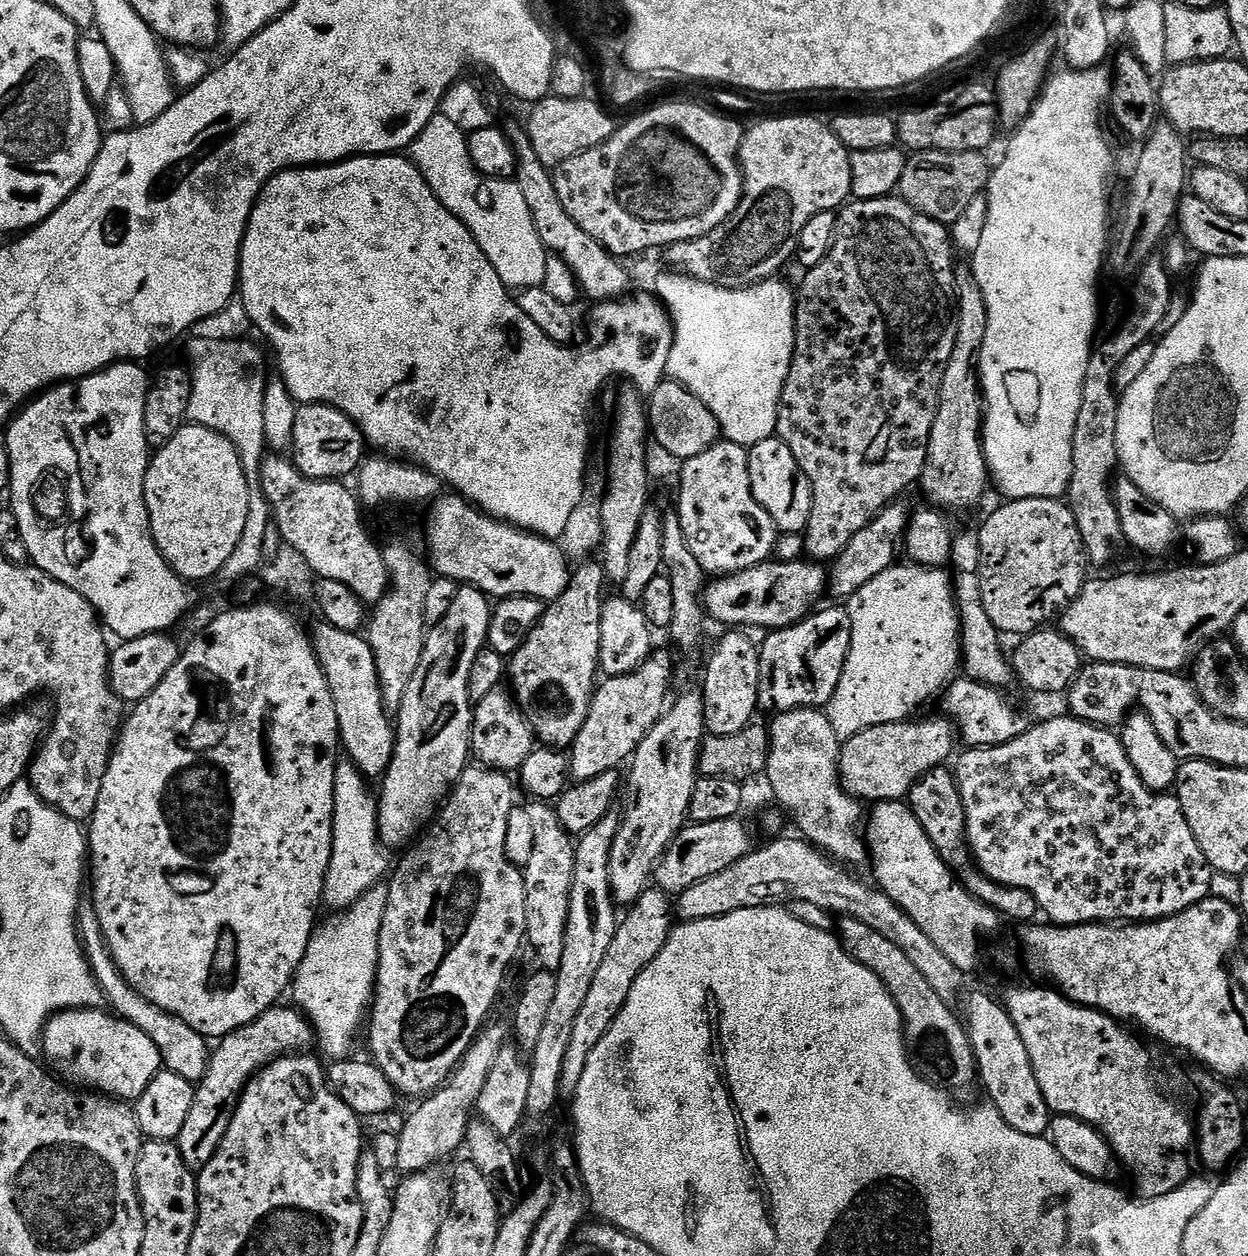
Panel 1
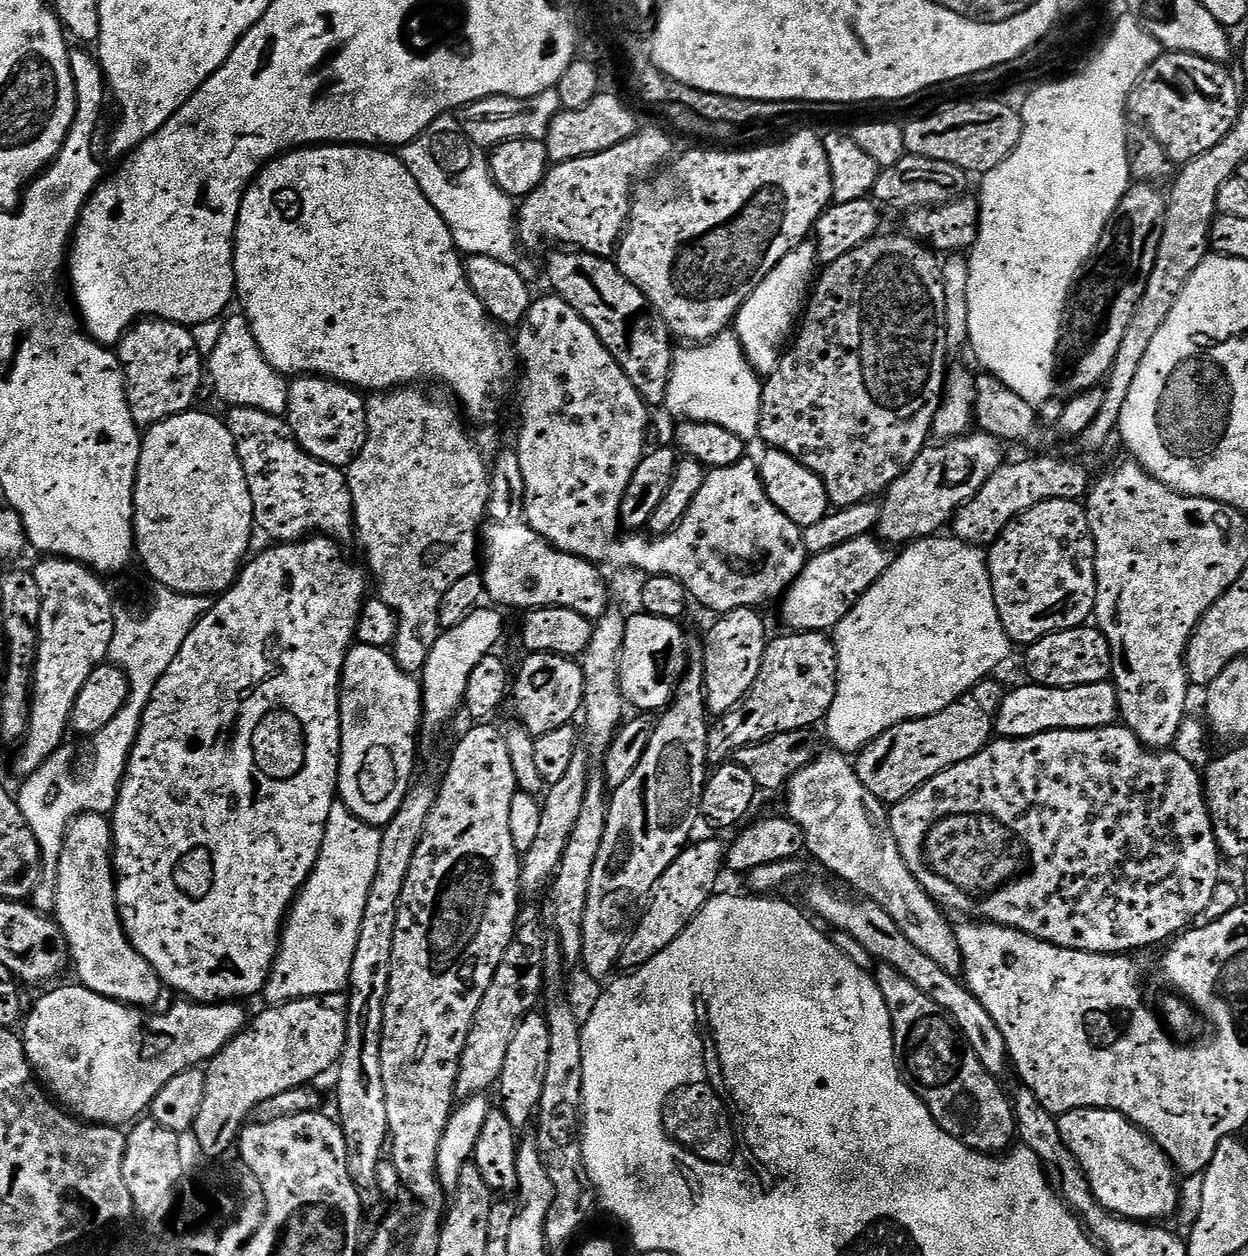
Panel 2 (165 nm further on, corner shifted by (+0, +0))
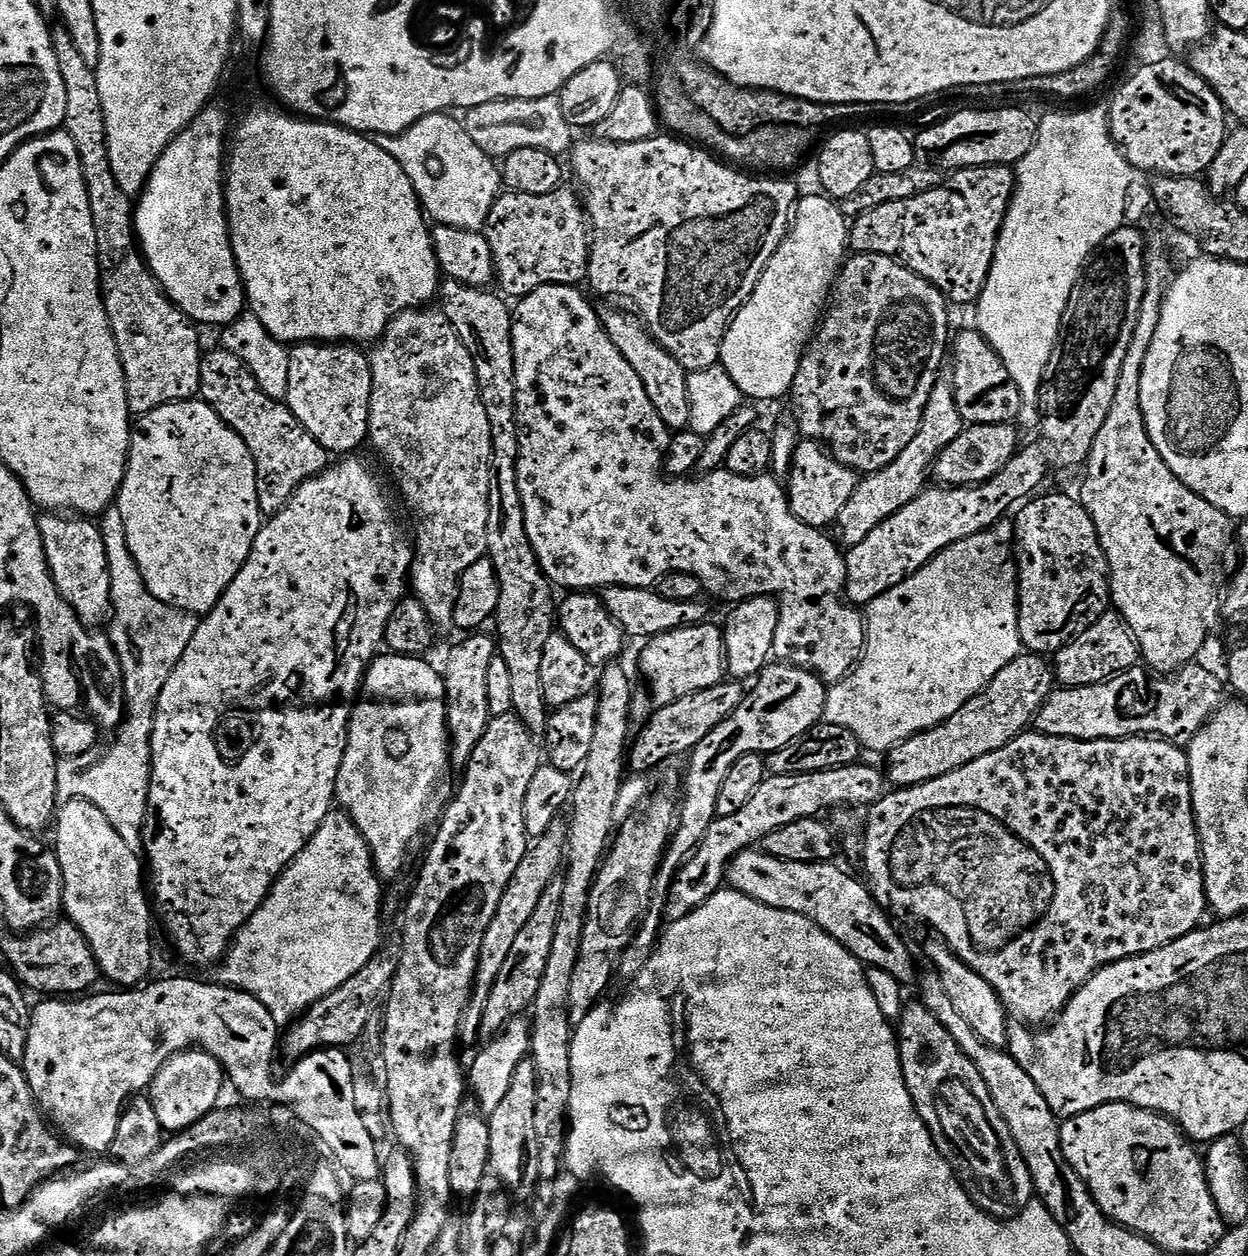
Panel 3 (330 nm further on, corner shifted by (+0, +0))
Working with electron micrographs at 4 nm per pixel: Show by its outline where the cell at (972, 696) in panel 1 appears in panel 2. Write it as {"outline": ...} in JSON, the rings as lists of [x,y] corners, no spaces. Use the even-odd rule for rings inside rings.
{"outline":[[[1108,680],[1073,688],[1047,688],[1041,684],[1024,682],[1021,688],[1005,695],[1000,709],[996,712],[994,732],[997,737],[1006,740],[1021,740],[1054,730],[1110,728],[1117,723],[1119,714],[1118,694]]]}

